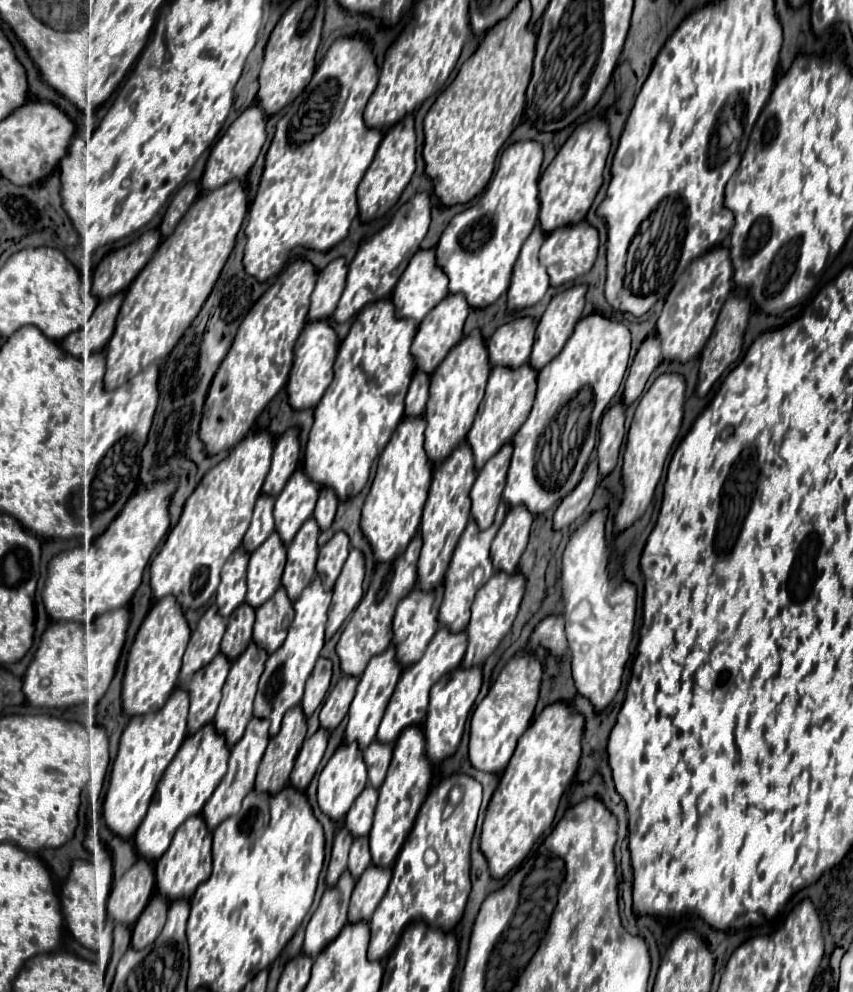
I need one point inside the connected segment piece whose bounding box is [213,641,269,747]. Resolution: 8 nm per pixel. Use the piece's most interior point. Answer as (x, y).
(236, 708)

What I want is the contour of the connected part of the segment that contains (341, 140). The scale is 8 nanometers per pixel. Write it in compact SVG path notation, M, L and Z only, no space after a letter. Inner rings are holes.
M339 37L325 53L309 85L279 119L275 137L265 155L261 183L249 209L249 223L245 227L247 243L243 265L245 271L255 279L267 281L269 277L277 275L285 267L289 251L297 245L327 251L347 237L349 225L357 215L357 185L383 139L381 131L365 127L361 119L361 111L365 109L369 95L375 91L377 75L379 71L369 45L361 37Z

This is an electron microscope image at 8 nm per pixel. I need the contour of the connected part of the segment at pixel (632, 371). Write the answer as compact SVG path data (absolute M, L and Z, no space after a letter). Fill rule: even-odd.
M649 335L641 343L629 367L629 375L625 379L625 391L623 391L625 405L633 403L643 393L643 387L649 375L653 373L653 369L659 365L659 361L661 361L661 339L657 335Z

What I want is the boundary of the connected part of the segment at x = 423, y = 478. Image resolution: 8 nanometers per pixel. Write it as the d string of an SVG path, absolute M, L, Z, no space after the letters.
M403 417L395 433L391 435L387 447L379 455L377 473L361 513L363 535L369 539L373 555L379 563L401 555L401 551L405 551L409 539L415 535L421 523L421 513L433 473L431 461L427 459L427 453L423 449L423 431L423 417Z

